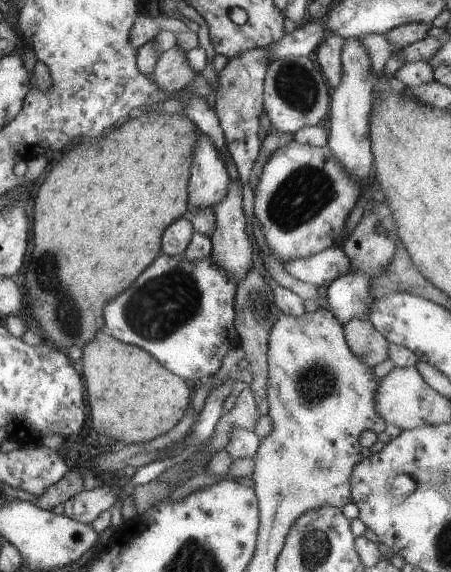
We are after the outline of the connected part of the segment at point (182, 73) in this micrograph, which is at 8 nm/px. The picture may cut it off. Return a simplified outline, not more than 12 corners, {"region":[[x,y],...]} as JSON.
{"region":[[175,46],[158,55],[149,77],[158,91],[182,90],[194,75]]}

